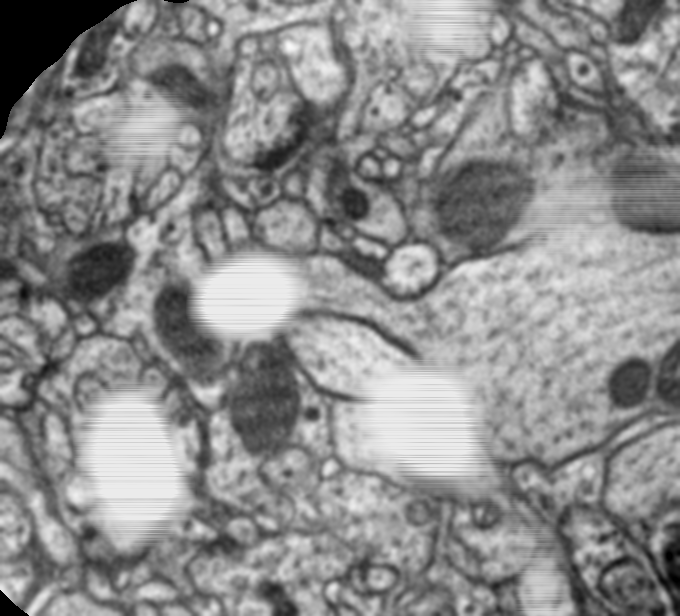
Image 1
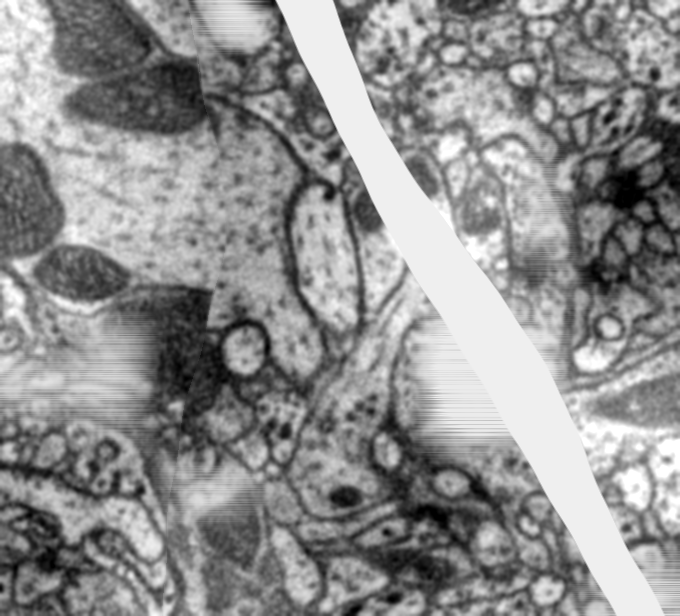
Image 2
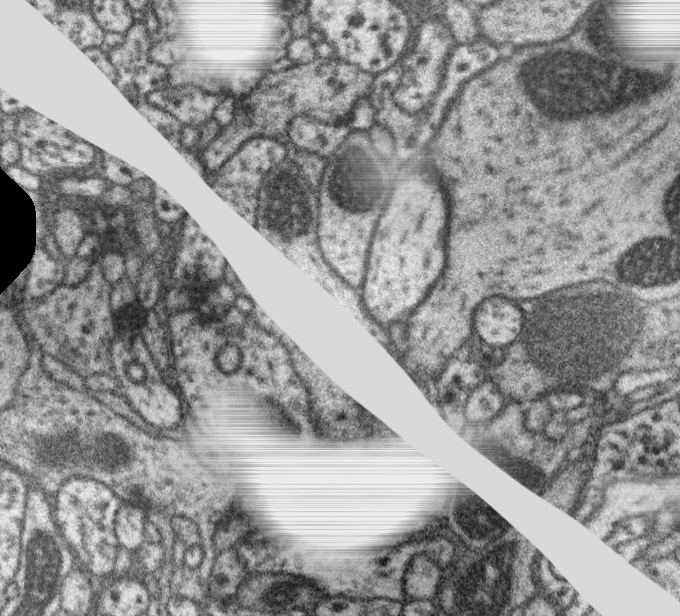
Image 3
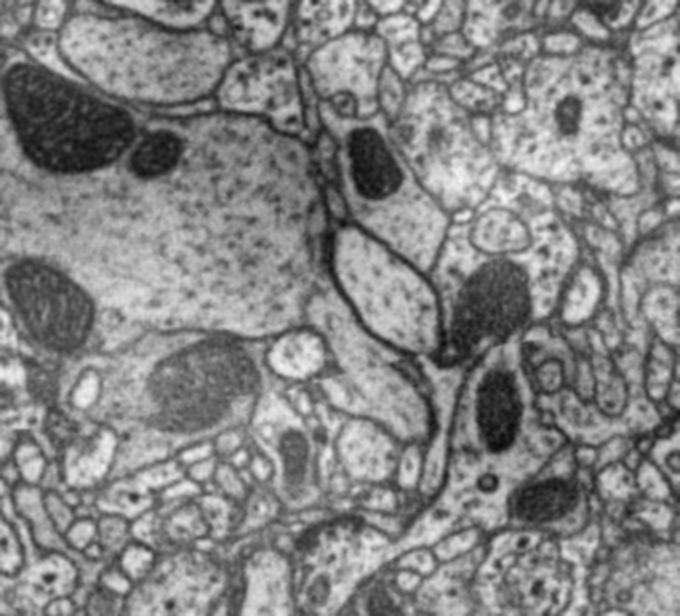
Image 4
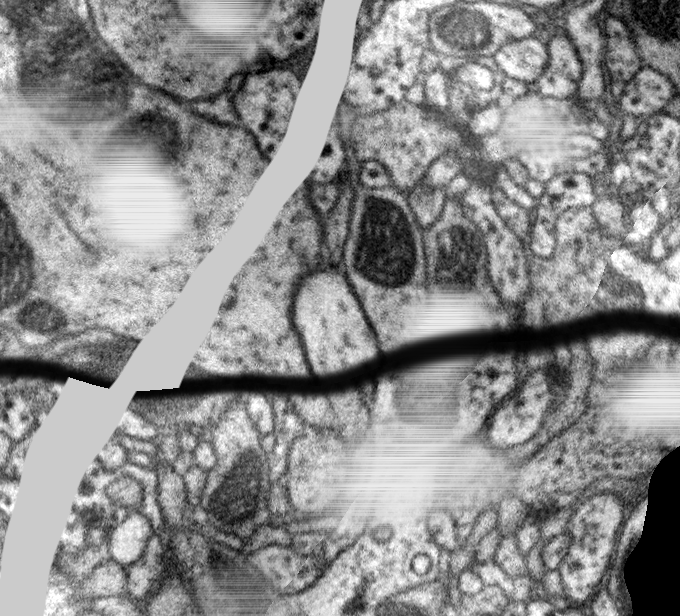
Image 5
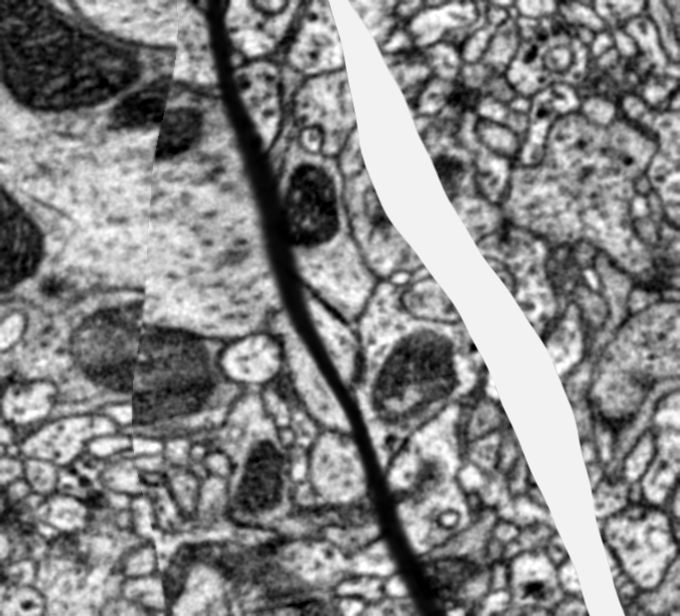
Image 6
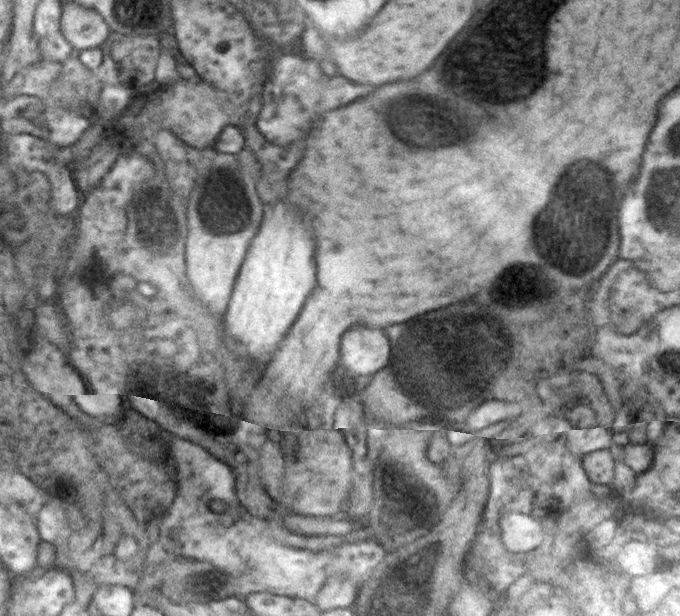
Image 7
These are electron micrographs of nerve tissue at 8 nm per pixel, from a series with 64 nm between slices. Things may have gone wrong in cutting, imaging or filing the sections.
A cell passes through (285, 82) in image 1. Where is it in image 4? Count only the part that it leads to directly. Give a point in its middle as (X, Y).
(497, 429)

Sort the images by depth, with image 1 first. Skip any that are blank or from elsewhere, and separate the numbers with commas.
1, 4, 6, 5, 7, 3, 2

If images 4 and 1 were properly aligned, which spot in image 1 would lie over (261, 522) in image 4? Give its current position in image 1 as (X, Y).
(346, 120)

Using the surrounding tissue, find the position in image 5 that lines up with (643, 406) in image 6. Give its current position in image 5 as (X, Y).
(573, 498)

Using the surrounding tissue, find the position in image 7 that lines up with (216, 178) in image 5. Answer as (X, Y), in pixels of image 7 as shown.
(354, 152)

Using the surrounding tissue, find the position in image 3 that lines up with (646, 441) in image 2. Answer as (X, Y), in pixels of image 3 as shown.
(120, 487)

